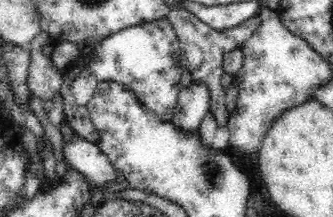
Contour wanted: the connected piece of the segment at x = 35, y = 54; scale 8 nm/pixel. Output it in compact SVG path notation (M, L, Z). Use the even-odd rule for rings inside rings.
M41 30L30 42L30 66L27 72L27 85L31 94L40 100L52 100L56 93L60 93L63 73L54 67L49 56L42 53L42 46L49 41L49 35Z

